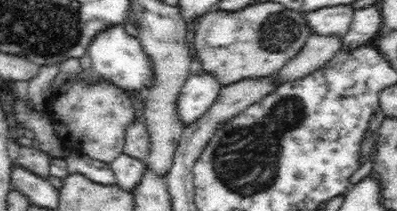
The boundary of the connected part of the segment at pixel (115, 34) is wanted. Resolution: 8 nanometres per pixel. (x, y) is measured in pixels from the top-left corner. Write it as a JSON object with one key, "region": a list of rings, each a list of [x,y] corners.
{"region":[[[122,22],[101,28],[95,39],[88,44],[86,53],[91,58],[91,69],[118,88],[124,91],[141,91],[151,87],[151,61],[148,61],[139,40],[131,36],[128,26]]]}

